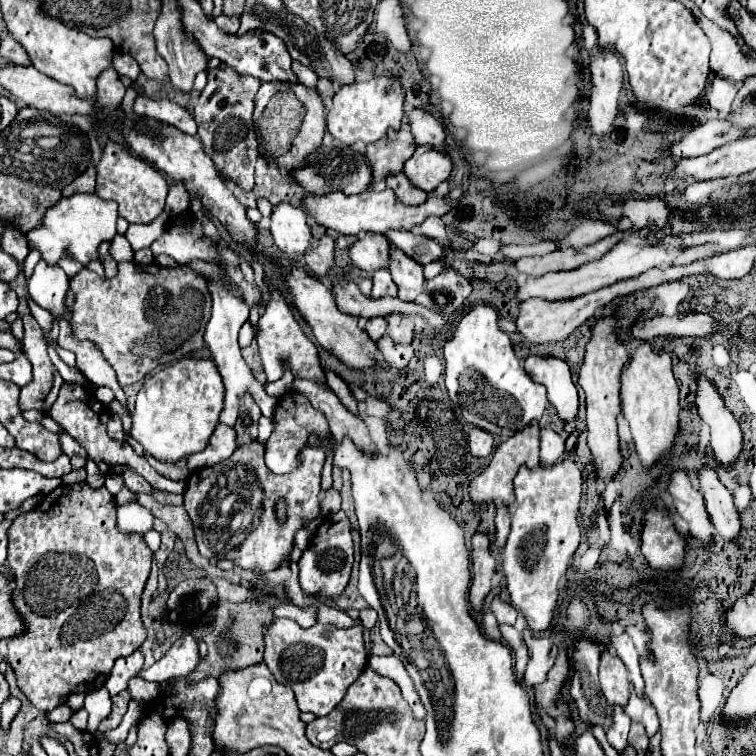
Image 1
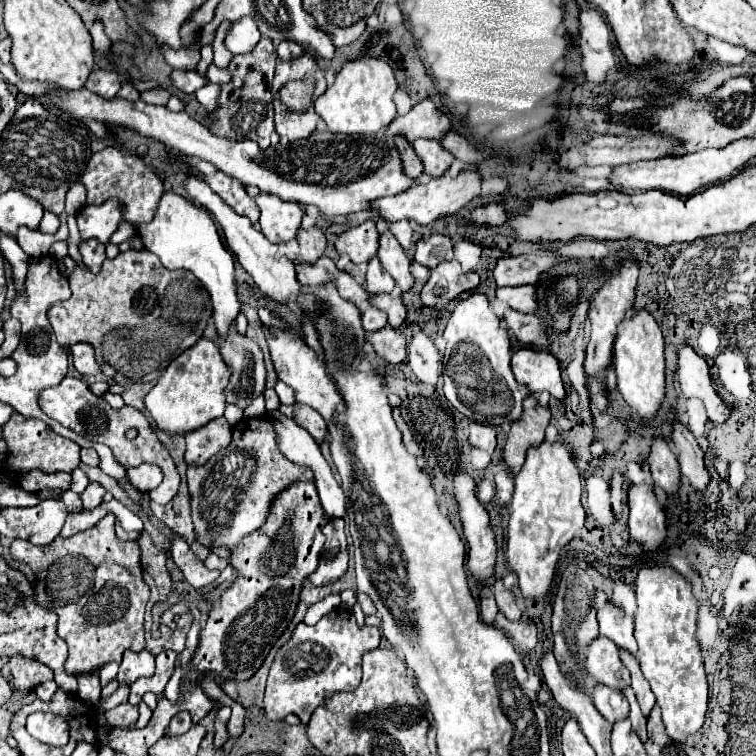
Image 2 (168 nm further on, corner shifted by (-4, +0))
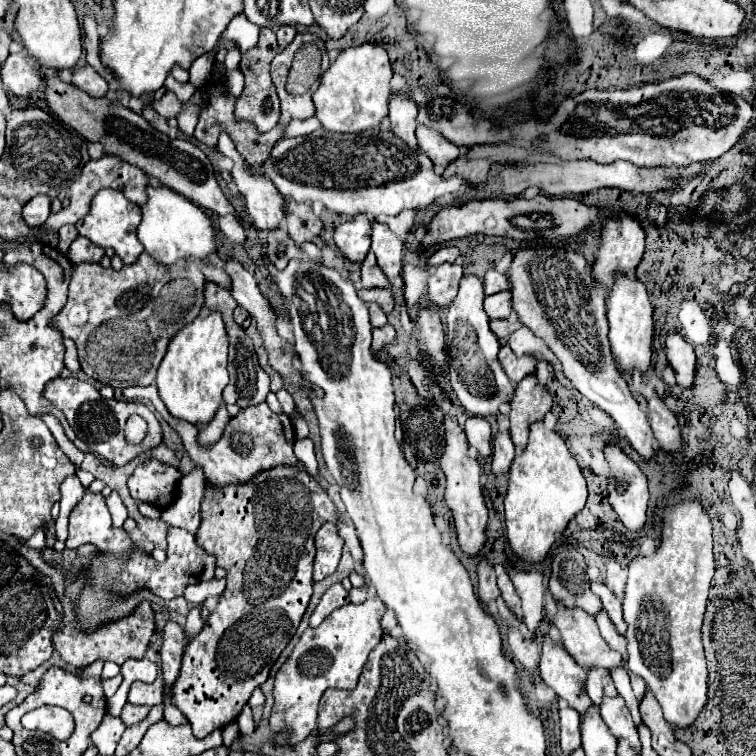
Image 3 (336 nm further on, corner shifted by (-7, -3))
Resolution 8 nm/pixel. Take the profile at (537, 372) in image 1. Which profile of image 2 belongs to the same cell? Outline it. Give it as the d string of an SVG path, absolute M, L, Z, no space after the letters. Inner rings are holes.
M521 347L513 353L511 367L515 379L527 385L533 393L547 391L557 401L565 401L567 393L561 377L561 367L555 355L551 355L549 351Z

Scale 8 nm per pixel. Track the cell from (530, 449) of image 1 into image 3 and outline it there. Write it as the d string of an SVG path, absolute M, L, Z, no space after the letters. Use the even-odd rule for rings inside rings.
M528 374L520 384L514 386L510 400L510 434L516 448L524 448L528 440L528 426L542 420L552 408L552 396L534 374Z

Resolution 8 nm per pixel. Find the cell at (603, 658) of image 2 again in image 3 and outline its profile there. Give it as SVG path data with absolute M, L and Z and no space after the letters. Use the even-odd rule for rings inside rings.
M556 602L556 614L550 624L560 632L568 654L584 668L602 666L606 670L622 666L622 656L600 636L596 620L580 608L566 608Z

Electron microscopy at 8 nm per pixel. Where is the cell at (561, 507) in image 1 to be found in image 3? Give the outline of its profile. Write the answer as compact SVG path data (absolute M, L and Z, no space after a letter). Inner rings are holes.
M542 420L530 424L526 448L518 450L512 460L508 492L504 498L506 536L512 552L526 562L542 562L556 542L556 536L562 534L576 512L584 508L586 498L586 480L576 458L566 448L564 438L556 430L546 430Z

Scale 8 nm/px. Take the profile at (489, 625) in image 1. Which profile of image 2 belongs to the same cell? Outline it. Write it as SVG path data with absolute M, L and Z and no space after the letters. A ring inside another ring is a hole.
M481 587L479 609L481 609L481 617L483 617L483 621L485 621L487 625L493 625L495 615L499 613L499 609L497 609L497 603L495 603L495 597L493 597L491 587Z

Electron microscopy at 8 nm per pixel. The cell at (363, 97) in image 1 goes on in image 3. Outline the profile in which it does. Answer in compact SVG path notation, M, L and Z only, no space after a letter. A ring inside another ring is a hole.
M362 44L342 50L336 60L330 64L330 68L322 74L318 90L312 94L312 102L316 108L316 118L320 120L322 128L330 132L362 132L362 130L374 130L380 126L382 118L388 116L388 100L390 100L390 78L392 68L390 60L386 56L386 50L378 44Z

